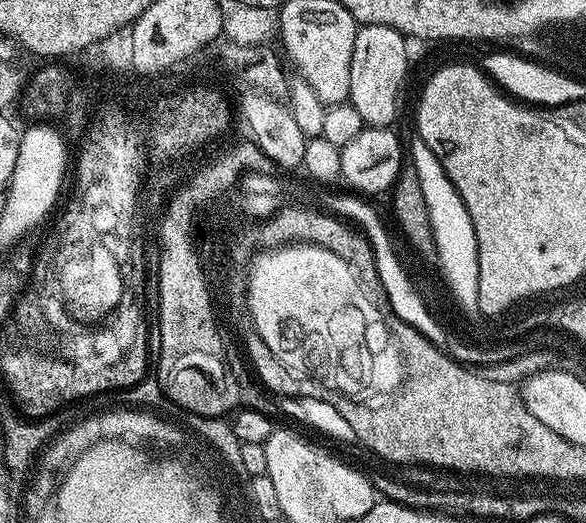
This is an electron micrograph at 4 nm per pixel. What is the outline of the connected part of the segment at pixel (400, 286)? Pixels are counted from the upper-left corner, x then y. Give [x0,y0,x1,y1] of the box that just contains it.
[322,190,443,344]

